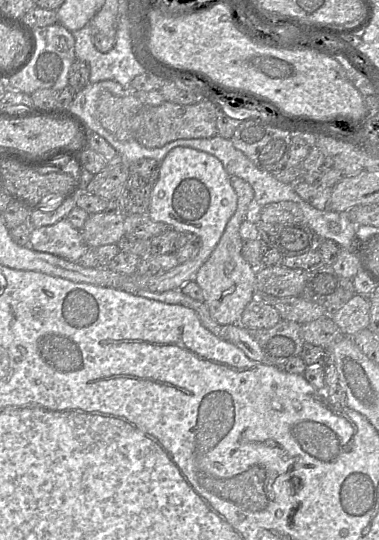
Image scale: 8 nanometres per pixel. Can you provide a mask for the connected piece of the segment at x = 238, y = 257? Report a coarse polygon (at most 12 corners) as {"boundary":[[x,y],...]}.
{"boundary":[[231,176],[237,208],[193,280],[220,325],[240,324],[257,297],[240,226],[254,191]]}

